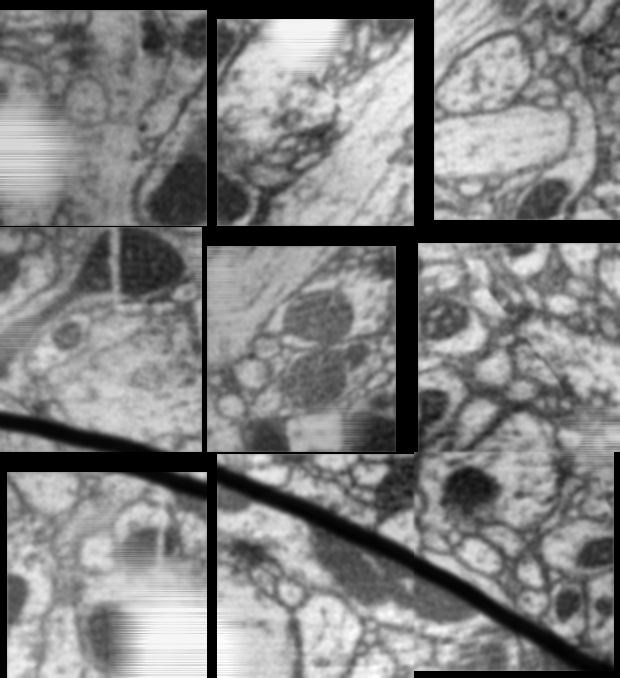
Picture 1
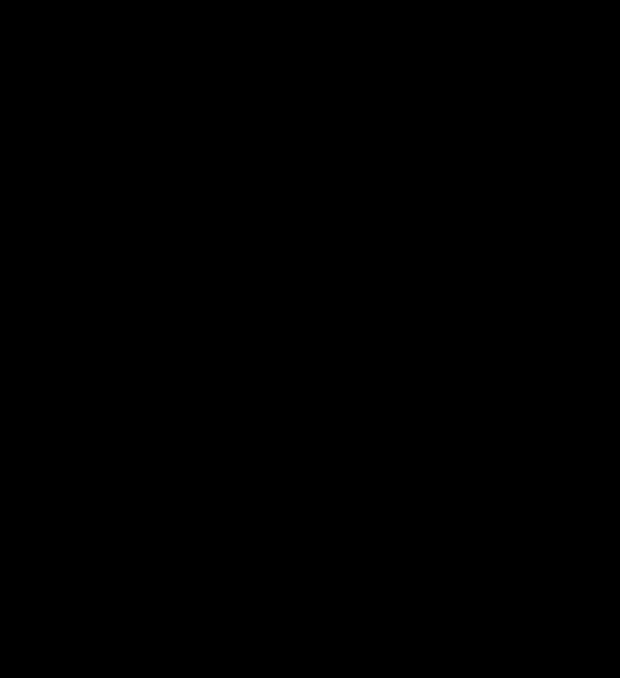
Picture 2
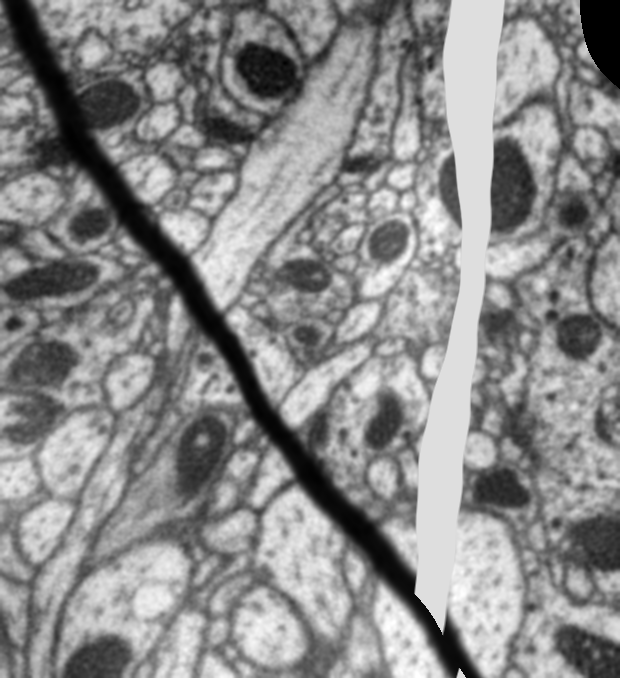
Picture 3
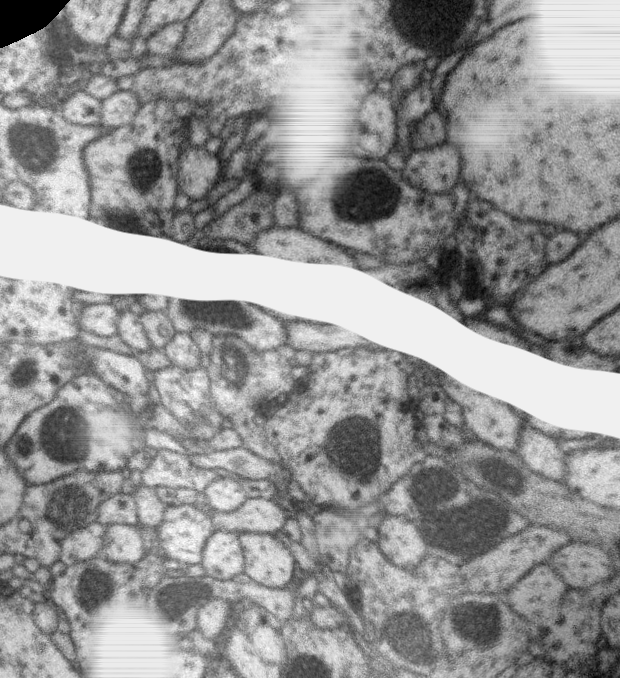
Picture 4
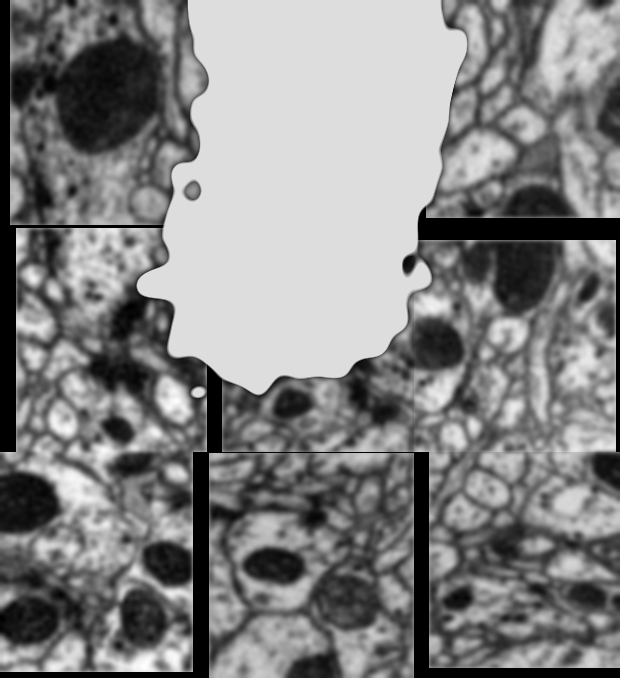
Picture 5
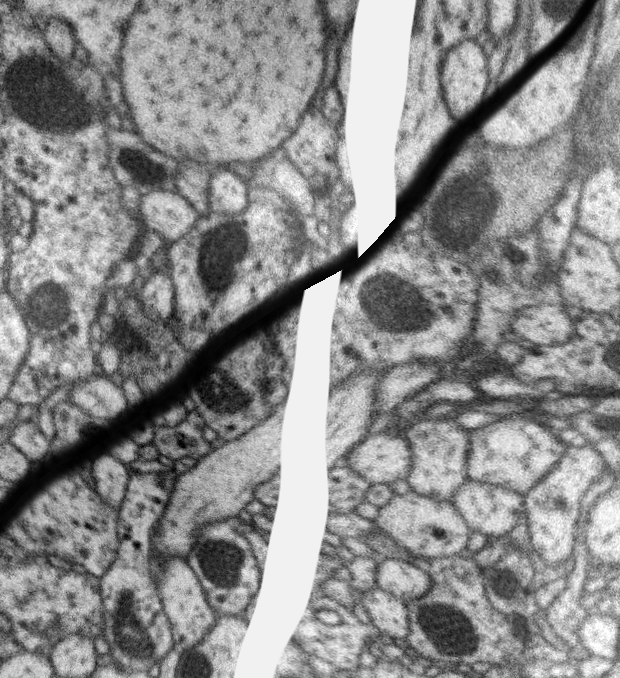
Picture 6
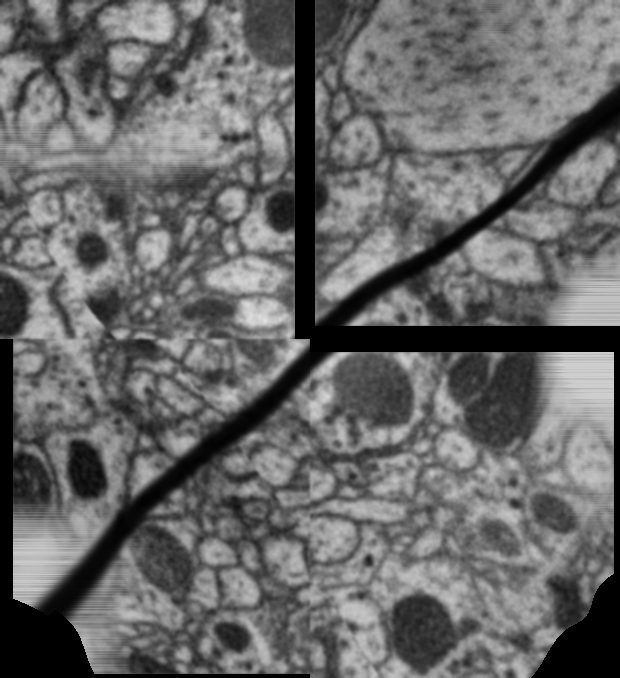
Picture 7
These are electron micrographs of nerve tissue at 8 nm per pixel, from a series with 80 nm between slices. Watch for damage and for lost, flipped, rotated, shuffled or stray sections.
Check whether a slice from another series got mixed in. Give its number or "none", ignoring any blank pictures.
1

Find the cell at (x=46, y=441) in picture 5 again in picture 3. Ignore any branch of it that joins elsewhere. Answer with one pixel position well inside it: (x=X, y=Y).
(x=593, y=149)

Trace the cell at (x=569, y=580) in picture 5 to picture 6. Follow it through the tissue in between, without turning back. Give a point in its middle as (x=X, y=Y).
(x=601, y=636)

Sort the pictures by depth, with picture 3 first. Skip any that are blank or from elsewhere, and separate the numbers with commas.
3, 6, 4, 7, 5

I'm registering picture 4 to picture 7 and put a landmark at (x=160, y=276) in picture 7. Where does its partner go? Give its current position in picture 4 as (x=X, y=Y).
(x=199, y=213)

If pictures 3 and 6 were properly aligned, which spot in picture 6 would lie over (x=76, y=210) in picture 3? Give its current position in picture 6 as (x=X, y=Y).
(x=585, y=496)

